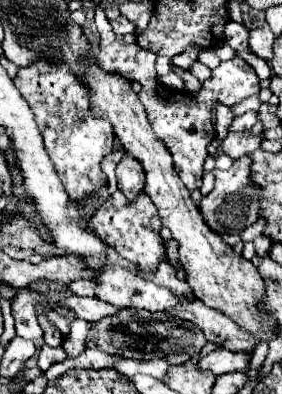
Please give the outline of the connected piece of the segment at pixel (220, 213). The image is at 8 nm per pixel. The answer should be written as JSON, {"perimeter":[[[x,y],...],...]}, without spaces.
{"perimeter":[[[244,155],[240,159],[234,161],[234,165],[228,171],[214,171],[216,181],[214,181],[214,189],[204,195],[198,201],[198,209],[206,221],[206,225],[214,231],[214,233],[242,233],[246,227],[250,227],[256,217],[258,217],[258,203],[254,203],[254,187],[250,187],[248,183],[248,175],[250,175],[250,159]]]}

